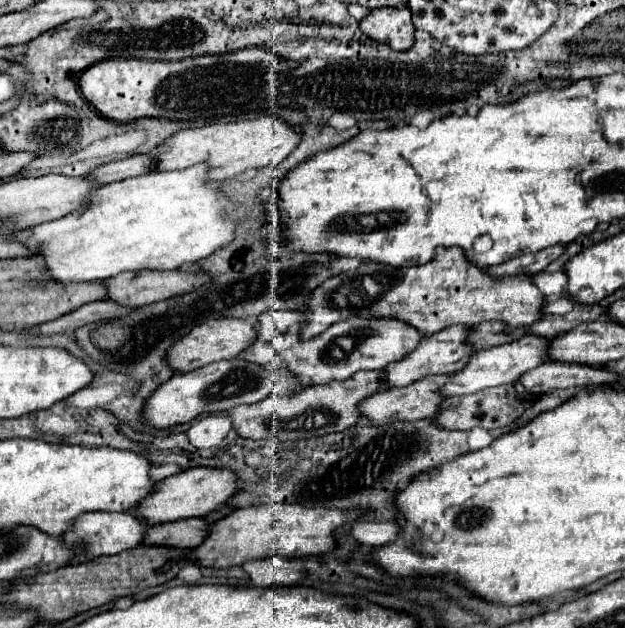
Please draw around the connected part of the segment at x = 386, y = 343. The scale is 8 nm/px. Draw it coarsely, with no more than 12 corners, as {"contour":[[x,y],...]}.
{"contour":[[304,311],[258,317],[238,358],[288,365],[306,385],[384,369],[424,335],[350,315],[302,339]]}

